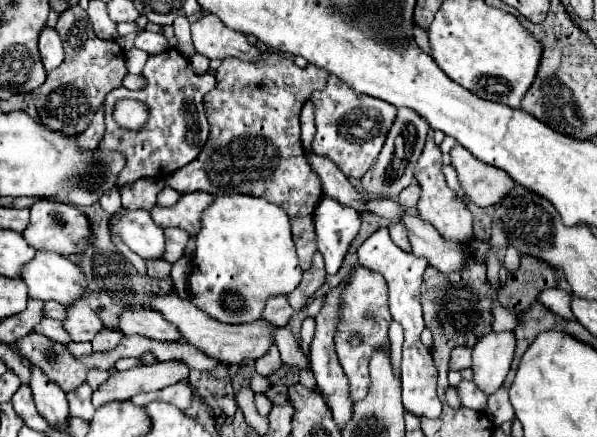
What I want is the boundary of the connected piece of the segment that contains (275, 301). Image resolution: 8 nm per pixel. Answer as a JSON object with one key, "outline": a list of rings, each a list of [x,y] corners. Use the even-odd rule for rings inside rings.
{"outline":[[[273,296],[265,304],[263,318],[269,320],[273,326],[285,326],[293,314],[293,308],[287,304],[285,296]]]}

